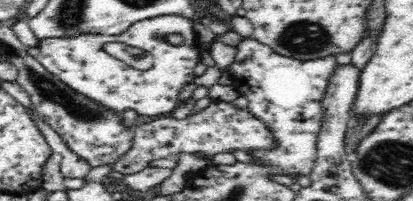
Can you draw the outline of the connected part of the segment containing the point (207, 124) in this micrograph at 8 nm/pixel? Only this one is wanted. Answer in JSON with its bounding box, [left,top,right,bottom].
[113,100,277,174]

